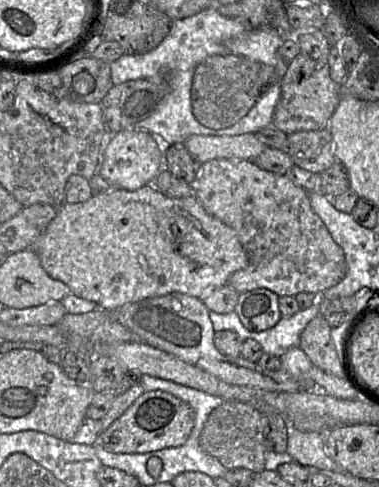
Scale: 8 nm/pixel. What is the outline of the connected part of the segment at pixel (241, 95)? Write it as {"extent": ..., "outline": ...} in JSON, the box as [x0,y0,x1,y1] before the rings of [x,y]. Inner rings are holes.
{"extent":[191,56,276,128],"outline":[[[209,56],[200,62],[194,71],[191,89],[193,115],[207,128],[227,128],[247,114],[257,98],[275,82],[276,71],[271,65],[244,56]]]}

